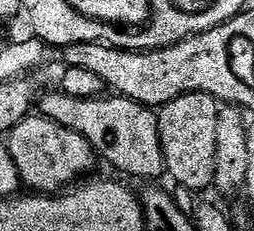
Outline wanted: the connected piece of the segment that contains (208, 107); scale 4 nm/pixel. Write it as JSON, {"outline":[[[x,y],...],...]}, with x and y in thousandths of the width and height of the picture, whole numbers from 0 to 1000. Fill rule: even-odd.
{"outline":[[[724,407],[630,463],[618,511],[650,732],[661,766],[681,766],[697,805],[732,805],[764,831],[839,805],[846,537],[858,489],[862,446],[823,407]]]}

